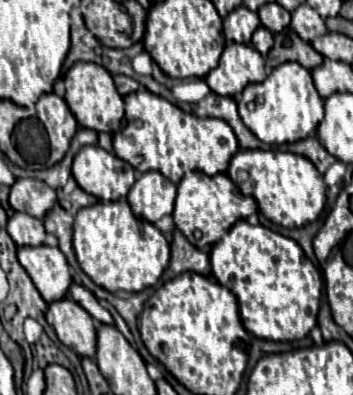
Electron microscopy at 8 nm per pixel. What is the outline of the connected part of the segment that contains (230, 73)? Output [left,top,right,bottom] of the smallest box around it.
[206,43,266,97]

